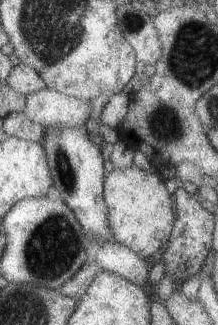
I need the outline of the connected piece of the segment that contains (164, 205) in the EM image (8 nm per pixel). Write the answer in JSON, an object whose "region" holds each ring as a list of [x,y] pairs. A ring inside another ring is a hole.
{"region":[[[133,164],[128,168],[113,168],[103,180],[103,199],[112,240],[145,260],[154,252],[162,251],[167,246],[175,219],[171,197],[155,171],[144,171]]]}

